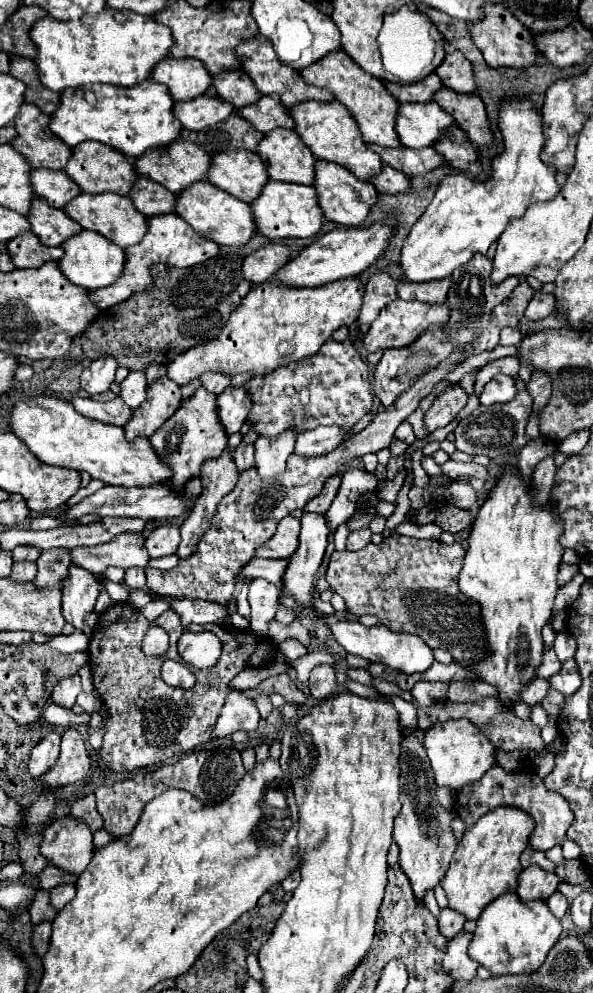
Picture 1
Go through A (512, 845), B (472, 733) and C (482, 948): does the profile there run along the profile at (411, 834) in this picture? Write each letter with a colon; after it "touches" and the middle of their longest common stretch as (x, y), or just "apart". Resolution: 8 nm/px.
A: touches (450, 861)
B: touches (430, 764)
C: apart

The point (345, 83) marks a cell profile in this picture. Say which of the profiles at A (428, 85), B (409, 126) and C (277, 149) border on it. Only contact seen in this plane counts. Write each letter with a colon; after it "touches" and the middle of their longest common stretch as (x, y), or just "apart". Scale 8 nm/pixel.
A: touches (390, 93)
B: touches (395, 126)
C: apart

